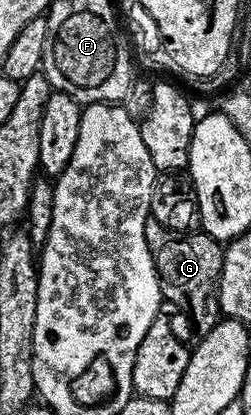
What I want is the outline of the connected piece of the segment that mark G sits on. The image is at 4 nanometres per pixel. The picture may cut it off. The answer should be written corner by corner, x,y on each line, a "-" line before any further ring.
150,217
144,228
144,240
148,244
148,252
152,256
152,264
158,273
158,283
162,289
163,299
170,302
178,310
183,310
190,317
192,325
198,329
199,335
212,332
212,328
220,321
220,311
218,308
218,281
222,271
223,243
218,242
211,234
205,232
183,232
180,230
169,230
164,228
154,218

